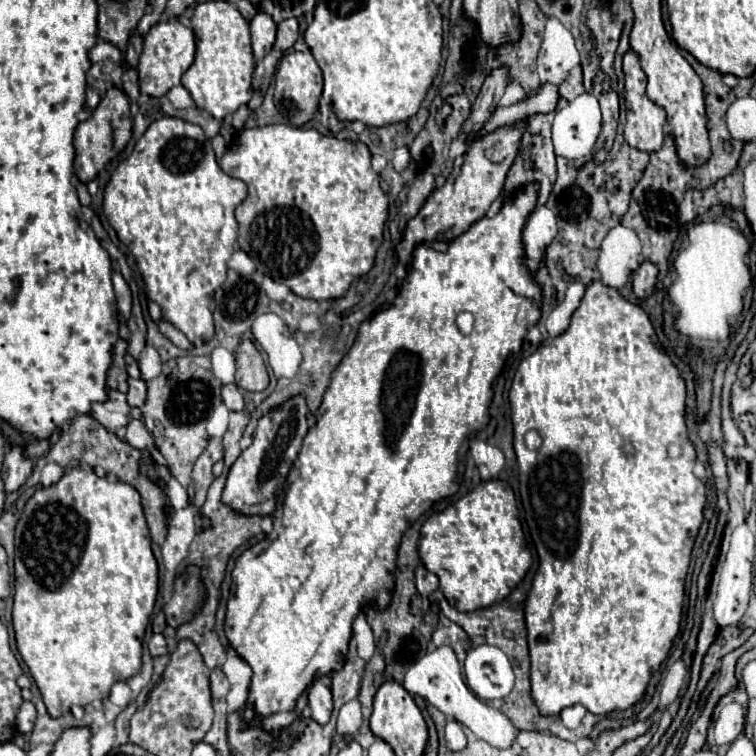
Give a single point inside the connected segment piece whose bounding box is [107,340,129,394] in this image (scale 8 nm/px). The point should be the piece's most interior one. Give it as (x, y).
(118, 376)

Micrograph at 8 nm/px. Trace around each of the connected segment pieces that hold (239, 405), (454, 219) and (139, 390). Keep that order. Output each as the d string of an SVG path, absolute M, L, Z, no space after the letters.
M227 384L223 386L221 390L221 396L223 396L223 402L229 410L243 410L245 402L243 402L243 392L235 386L235 384Z
M525 120L509 124L509 126L499 126L493 132L479 136L471 142L465 154L457 156L453 162L453 170L447 176L445 184L439 186L425 202L425 206L419 210L419 214L409 220L407 232L397 246L397 254L401 262L409 262L411 252L415 244L425 242L425 240L453 240L459 234L463 234L475 220L483 218L489 210L489 206L501 196L503 184L507 178L507 172L513 164L513 160L519 154L519 144L523 136L523 124Z
M129 378L129 392L127 392L127 402L131 408L141 408L147 400L147 384L145 380L133 380Z

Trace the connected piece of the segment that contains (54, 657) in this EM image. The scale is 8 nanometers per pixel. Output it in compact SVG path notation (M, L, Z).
M77 466L67 472L57 484L51 488L39 488L23 508L23 514L15 528L15 606L13 606L13 630L17 640L17 650L27 664L41 696L47 706L51 718L59 718L67 714L73 706L87 706L93 702L101 702L109 696L109 690L115 682L129 680L131 676L141 672L141 654L143 654L143 636L149 624L149 616L155 606L157 596L157 560L151 552L149 528L145 524L141 496L135 488L123 482L109 482L107 478L99 478L91 468Z

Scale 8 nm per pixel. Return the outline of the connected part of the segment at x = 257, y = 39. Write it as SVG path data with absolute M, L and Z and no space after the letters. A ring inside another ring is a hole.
M257 12L255 18L249 22L251 24L251 46L253 46L253 56L257 60L263 60L269 50L275 44L275 22L271 20L271 16L267 16L265 12Z

